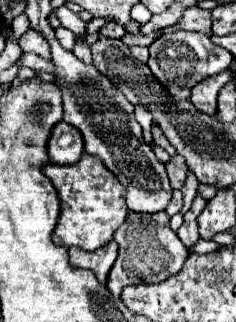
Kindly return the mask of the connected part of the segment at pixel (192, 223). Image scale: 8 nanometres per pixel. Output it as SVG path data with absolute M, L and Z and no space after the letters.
M198 192L198 196L194 198L192 208L184 214L184 224L182 224L182 228L178 230L178 238L184 242L184 246L186 246L186 248L190 248L192 244L196 244L196 240L200 238L196 218L198 218L198 214L202 212L202 208L204 208L204 206L206 206L206 198L202 198L202 196L200 196L200 192Z

